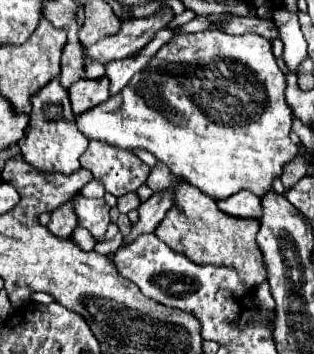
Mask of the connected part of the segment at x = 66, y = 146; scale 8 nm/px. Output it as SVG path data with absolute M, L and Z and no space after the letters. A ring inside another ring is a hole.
M54 79L52 83L48 83L46 87L42 87L38 91L38 95L32 97L32 113L30 113L30 127L26 131L26 137L18 143L22 149L22 157L36 167L38 171L52 175L52 173L62 173L62 175L72 175L74 171L80 169L80 155L86 151L88 147L88 139L78 131L78 127L72 123L74 121L74 113L70 109L70 101L68 101L68 91L62 89L62 85L58 83L58 79ZM46 103L62 103L64 105L64 119L46 119L42 115L42 107Z

